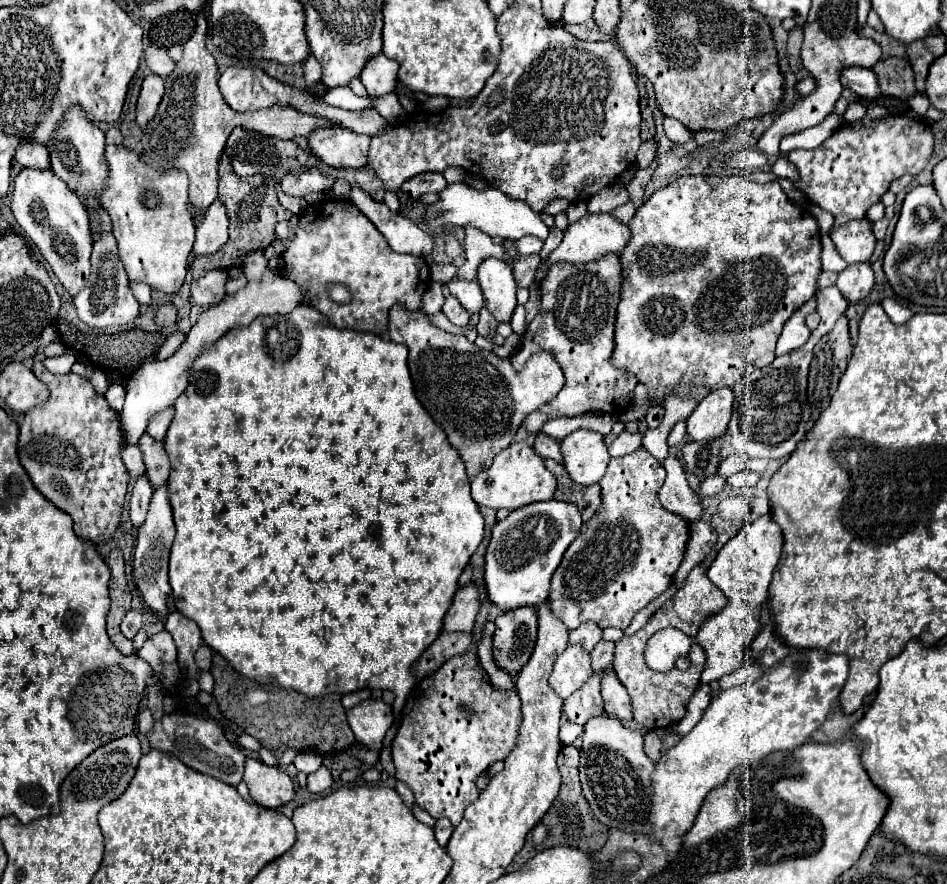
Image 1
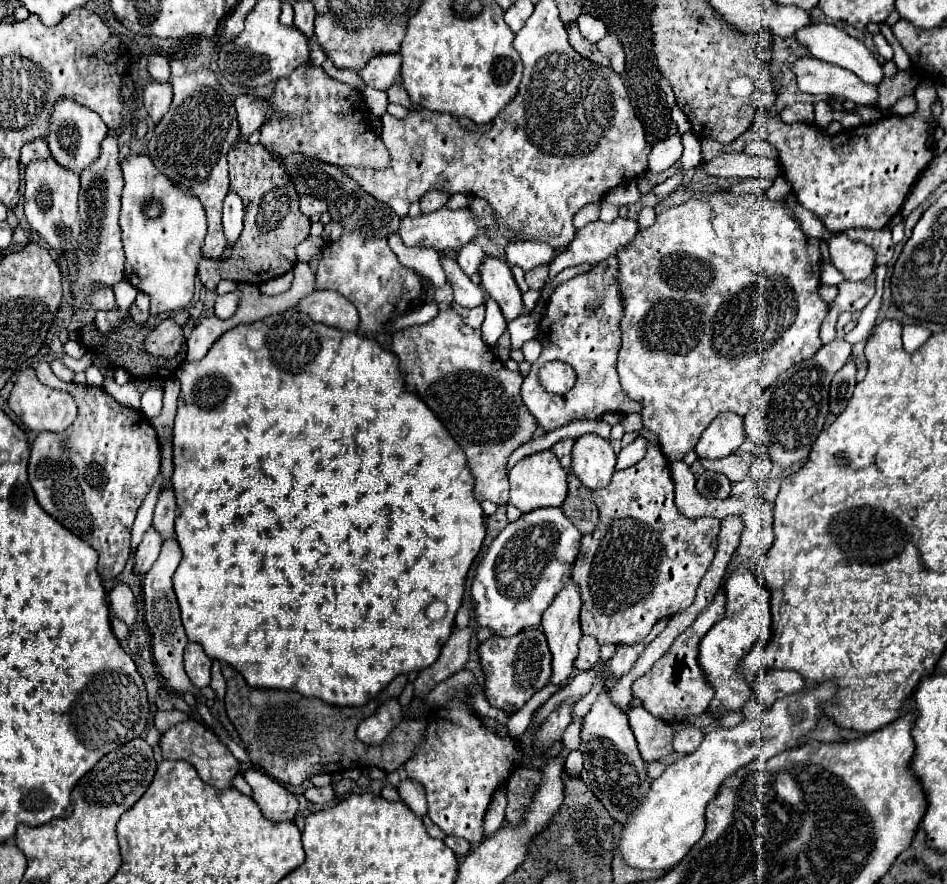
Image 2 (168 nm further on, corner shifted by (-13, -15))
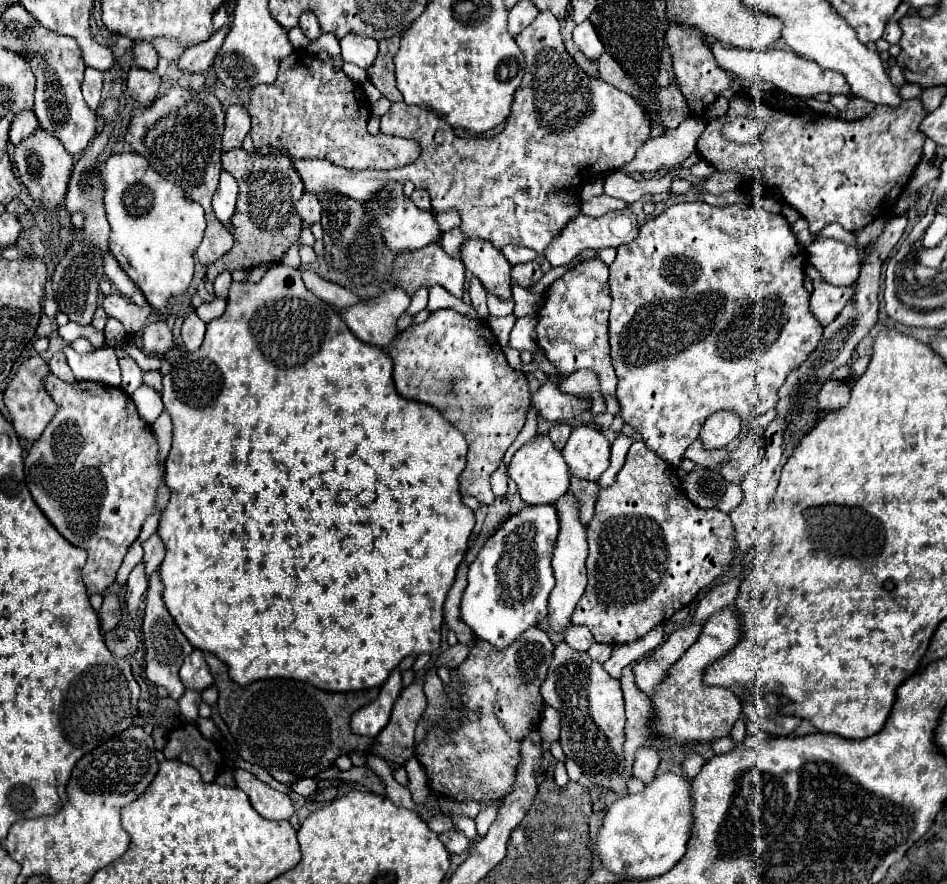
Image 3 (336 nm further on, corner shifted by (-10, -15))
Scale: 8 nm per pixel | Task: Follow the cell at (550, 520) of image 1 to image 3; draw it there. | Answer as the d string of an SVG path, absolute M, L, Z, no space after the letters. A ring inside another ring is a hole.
M554 505L526 507L512 515L504 525L482 545L478 557L472 561L468 571L468 587L460 603L462 621L474 631L476 637L492 643L496 649L508 647L522 631L536 625L546 617L546 601L554 587L552 575L552 553L558 541L558 511Z

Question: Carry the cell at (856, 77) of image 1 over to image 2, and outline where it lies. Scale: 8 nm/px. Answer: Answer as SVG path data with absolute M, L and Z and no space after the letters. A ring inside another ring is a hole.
M809 55L799 57L791 65L791 71L797 79L797 89L803 93L849 99L855 105L875 105L877 101L875 85L863 83L851 71L813 59Z

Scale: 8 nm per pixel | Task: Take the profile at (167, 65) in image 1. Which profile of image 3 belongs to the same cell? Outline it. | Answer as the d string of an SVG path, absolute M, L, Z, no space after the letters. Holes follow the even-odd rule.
M136 43L134 49L132 49L132 53L134 53L136 65L140 69L154 71L158 67L158 53L156 53L156 49L150 43Z

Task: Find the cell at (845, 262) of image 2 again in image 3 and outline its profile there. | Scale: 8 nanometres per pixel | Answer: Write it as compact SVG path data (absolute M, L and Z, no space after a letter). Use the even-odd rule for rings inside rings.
M820 239L808 247L810 263L830 285L852 285L860 275L860 251L836 239Z

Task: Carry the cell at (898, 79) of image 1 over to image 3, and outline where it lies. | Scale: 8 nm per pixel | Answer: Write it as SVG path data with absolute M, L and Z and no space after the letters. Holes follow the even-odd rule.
M850 97L848 107L846 107L842 113L838 113L838 115L840 115L842 121L854 121L854 119L866 117L874 107L876 107L874 103L862 99L862 97Z

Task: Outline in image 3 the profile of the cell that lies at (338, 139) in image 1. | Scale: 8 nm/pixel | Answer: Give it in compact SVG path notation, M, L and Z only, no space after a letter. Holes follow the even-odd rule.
M304 49L294 51L282 61L278 79L272 85L258 85L250 93L248 113L252 117L252 143L254 147L286 149L292 159L328 159L346 169L398 169L414 163L420 157L420 145L404 137L370 135L366 121L370 117L370 103L358 83L348 79L342 71L334 71L330 61L320 61Z

